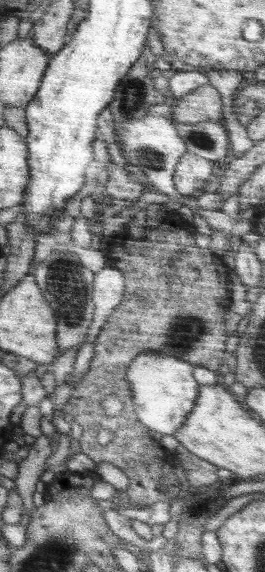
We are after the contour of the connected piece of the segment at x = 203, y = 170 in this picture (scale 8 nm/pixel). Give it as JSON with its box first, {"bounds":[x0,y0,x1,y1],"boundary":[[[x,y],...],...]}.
{"bounds":[174,152,217,196],"boundary":[[[190,152],[185,153],[174,171],[175,190],[179,196],[191,196],[193,192],[205,189],[217,168],[215,163],[203,157]]]}

